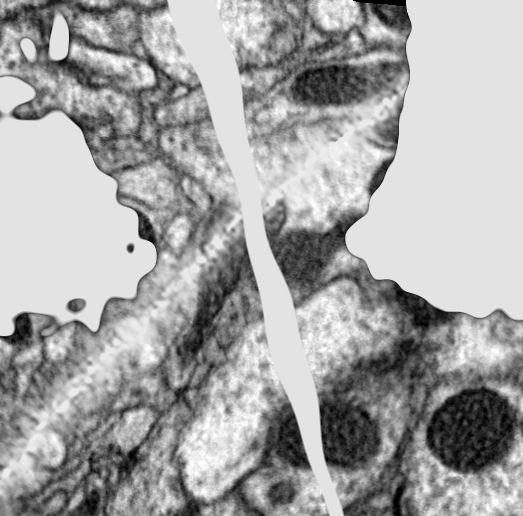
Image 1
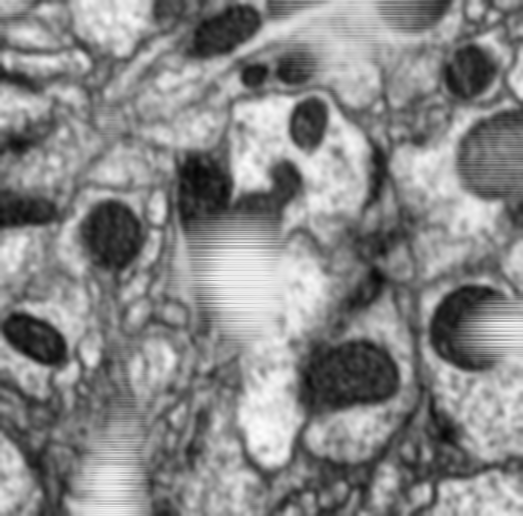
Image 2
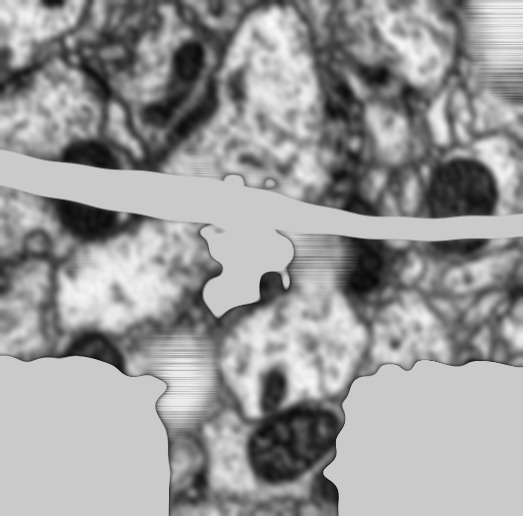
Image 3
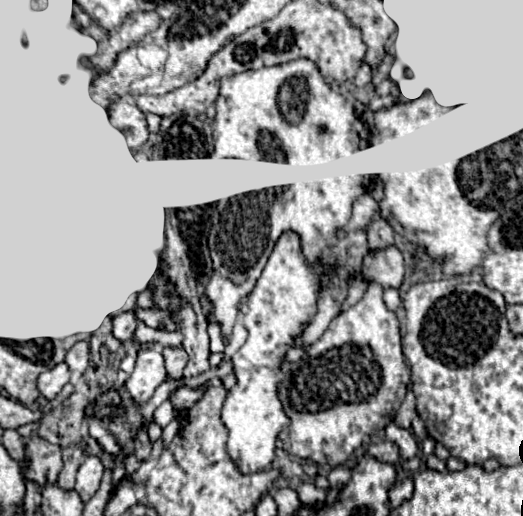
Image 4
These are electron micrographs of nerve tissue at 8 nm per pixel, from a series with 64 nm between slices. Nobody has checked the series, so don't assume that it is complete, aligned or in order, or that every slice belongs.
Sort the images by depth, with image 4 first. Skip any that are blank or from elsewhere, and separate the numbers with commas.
4, 2, 1, 3

